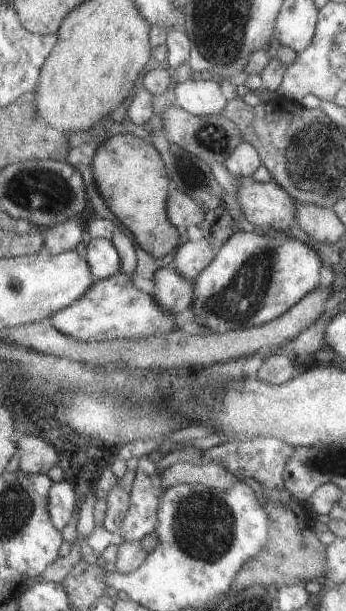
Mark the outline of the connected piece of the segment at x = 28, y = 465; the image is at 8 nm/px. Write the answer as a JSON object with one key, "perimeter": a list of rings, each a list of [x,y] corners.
{"perimeter":[[[20,436],[16,439],[18,467],[32,475],[46,474],[52,465],[58,463],[58,453],[44,439],[34,436]]]}

